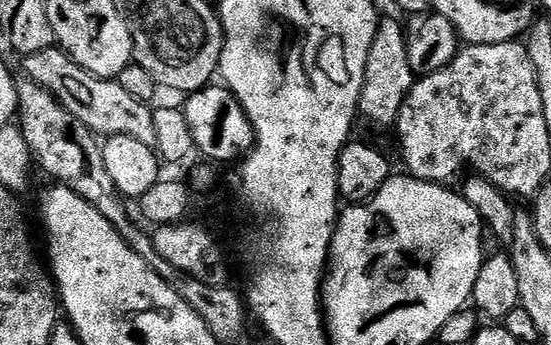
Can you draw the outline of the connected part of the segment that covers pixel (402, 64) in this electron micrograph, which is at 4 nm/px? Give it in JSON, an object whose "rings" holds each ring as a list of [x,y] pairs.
{"rings":[[[380,18],[379,28],[373,37],[373,45],[369,45],[369,61],[365,61],[365,81],[359,98],[359,115],[367,118],[375,127],[394,128],[399,121],[401,105],[405,105],[405,97],[411,92],[417,76],[409,65],[407,52],[407,31],[395,19]]]}

